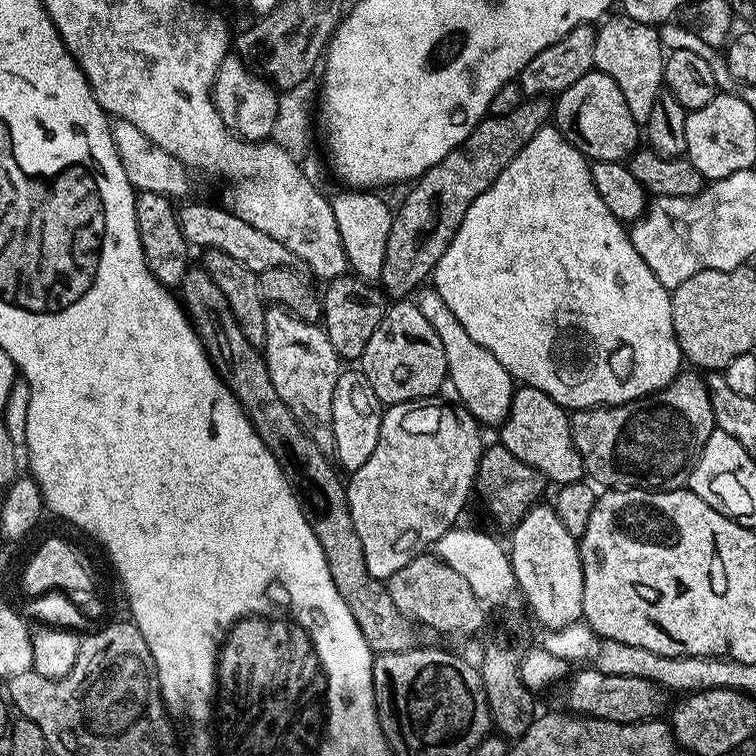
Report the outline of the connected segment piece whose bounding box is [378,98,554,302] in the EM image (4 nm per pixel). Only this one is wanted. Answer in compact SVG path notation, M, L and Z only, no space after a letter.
M548 98L525 99L510 114L487 115L480 125L463 140L438 166L430 166L411 185L408 197L397 207L386 243L385 262L382 264L378 284L393 301L400 302L423 280L435 272L442 254L450 246L462 218L466 218L468 205L474 202L498 178L502 170L534 138L540 128L549 123L554 104Z

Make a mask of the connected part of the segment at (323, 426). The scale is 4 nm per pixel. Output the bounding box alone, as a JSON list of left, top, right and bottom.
[262,306,342,452]

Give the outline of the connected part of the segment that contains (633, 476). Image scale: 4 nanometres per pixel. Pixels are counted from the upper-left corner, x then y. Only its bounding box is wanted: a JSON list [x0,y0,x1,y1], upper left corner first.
[569,374,715,490]

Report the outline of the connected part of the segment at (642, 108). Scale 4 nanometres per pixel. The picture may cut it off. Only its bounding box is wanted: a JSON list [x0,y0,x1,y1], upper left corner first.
[593,14,666,125]

